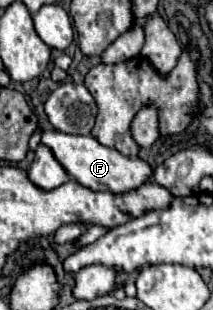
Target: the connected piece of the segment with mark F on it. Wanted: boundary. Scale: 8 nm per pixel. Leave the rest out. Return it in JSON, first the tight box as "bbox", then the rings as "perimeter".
{"bbox":[40,129,150,193],"perimeter":[[[52,129],[52,131],[42,131],[40,143],[54,153],[54,157],[60,161],[60,165],[72,179],[76,179],[80,185],[92,191],[112,191],[112,193],[130,191],[134,187],[140,187],[150,175],[148,163],[144,163],[138,157],[128,159],[116,149],[100,145],[92,135],[66,135],[62,131]]]}

